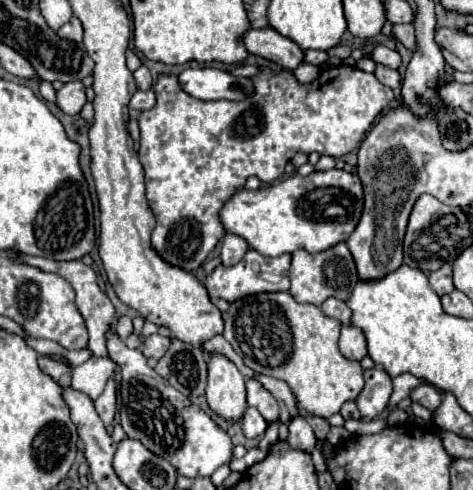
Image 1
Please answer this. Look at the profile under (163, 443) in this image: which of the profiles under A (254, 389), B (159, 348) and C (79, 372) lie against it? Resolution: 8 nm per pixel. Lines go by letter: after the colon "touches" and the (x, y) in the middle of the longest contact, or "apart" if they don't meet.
A: apart
B: touches (143, 353)
C: touches (113, 361)

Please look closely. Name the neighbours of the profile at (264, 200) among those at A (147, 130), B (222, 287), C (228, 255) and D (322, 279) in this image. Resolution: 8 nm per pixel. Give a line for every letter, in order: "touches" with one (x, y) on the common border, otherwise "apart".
A: touches (222, 205)
B: touches (268, 255)
C: touches (240, 237)
D: touches (318, 251)

